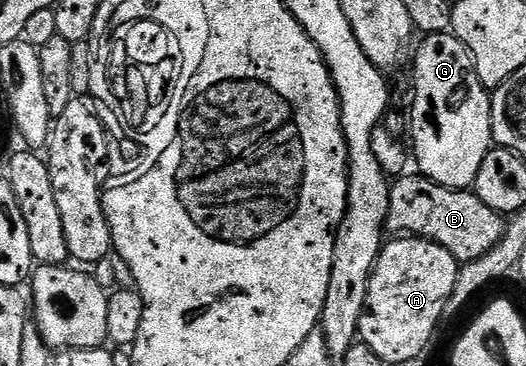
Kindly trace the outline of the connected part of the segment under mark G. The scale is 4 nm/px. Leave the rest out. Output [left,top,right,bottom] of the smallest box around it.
[410,33,494,191]

